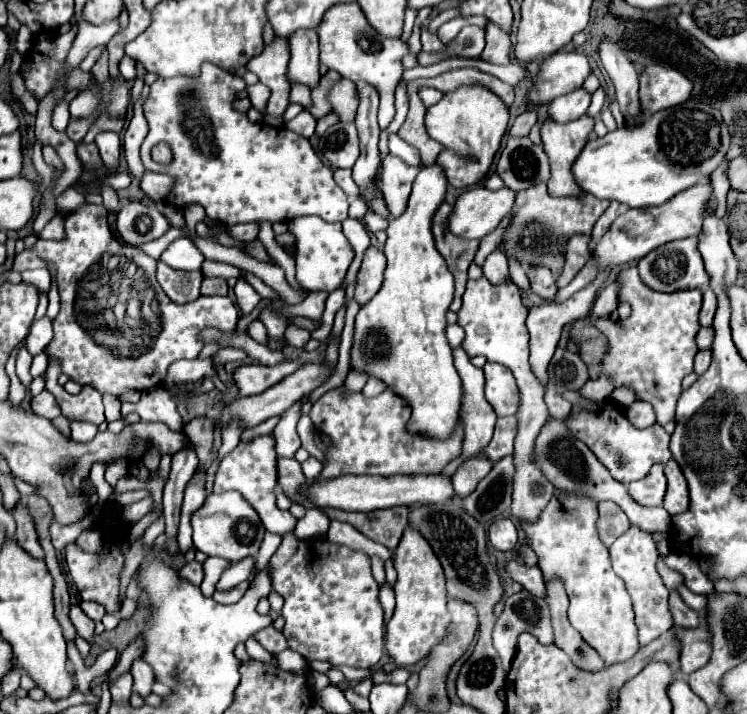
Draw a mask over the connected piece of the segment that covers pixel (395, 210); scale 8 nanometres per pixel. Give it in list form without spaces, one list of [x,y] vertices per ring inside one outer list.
[[[386,155],[382,163],[382,195],[390,217],[396,219],[404,213],[408,203],[408,193],[412,191],[412,181],[420,173],[420,167],[412,167],[394,155]]]

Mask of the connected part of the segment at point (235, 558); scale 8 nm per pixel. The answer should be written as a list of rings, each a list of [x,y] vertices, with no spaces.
[[[228,491],[222,495],[212,493],[204,501],[204,505],[192,515],[192,529],[194,529],[194,545],[198,551],[206,555],[224,557],[232,563],[238,563],[246,557],[254,557],[266,533],[258,513],[238,491]]]

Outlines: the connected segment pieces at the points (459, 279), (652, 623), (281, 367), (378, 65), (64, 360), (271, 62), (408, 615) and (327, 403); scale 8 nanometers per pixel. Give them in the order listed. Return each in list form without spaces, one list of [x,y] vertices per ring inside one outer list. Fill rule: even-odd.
[[[444,201],[440,205],[440,209],[434,213],[432,235],[434,235],[434,241],[436,241],[436,249],[446,259],[446,263],[448,263],[448,267],[450,267],[454,279],[456,279],[456,291],[454,291],[454,301],[450,305],[450,311],[458,311],[462,293],[466,289],[466,271],[468,271],[468,265],[474,259],[474,253],[478,251],[480,241],[458,239],[446,229],[450,209],[452,209],[452,205]]]
[[[630,525],[630,529],[610,545],[610,557],[616,575],[626,583],[626,589],[632,597],[638,625],[638,641],[640,645],[648,645],[672,627],[672,615],[668,611],[668,589],[664,587],[656,571],[658,551],[652,541],[652,535],[636,525]]]
[[[284,361],[278,365],[242,365],[236,369],[234,379],[236,385],[240,389],[240,395],[256,395],[272,385],[276,385],[278,381],[282,381],[284,377],[288,377],[290,373],[294,373],[298,369],[296,361]]]
[[[338,3],[332,5],[318,27],[320,37],[320,61],[340,73],[344,79],[350,79],[354,83],[364,81],[372,87],[376,87],[380,95],[380,111],[378,111],[378,125],[380,131],[386,131],[392,117],[394,117],[394,89],[402,76],[400,59],[408,53],[408,47],[404,41],[388,41],[380,37],[374,29],[370,29],[364,13],[360,13],[358,3]]]
[[[86,203],[64,217],[64,239],[62,241],[36,241],[32,249],[16,255],[14,269],[24,271],[32,267],[46,267],[44,261],[52,261],[58,271],[60,291],[60,313],[52,321],[54,339],[48,345],[48,353],[60,359],[62,373],[80,385],[94,385],[100,393],[120,395],[126,389],[154,389],[158,387],[170,363],[176,359],[198,357],[200,345],[198,333],[204,327],[234,329],[238,323],[238,311],[230,297],[198,297],[192,303],[178,305],[168,299],[156,281],[156,259],[144,255],[136,247],[124,247],[116,243],[108,229],[106,209],[102,205]]]
[[[274,37],[272,43],[264,45],[264,51],[262,51],[260,55],[254,55],[254,57],[246,63],[248,71],[256,73],[258,79],[260,79],[260,83],[264,83],[264,85],[272,91],[272,97],[268,99],[266,111],[272,113],[272,115],[278,115],[278,117],[284,113],[289,104],[291,85],[286,75],[288,68],[288,49],[290,49],[288,37]]]
[[[408,525],[392,557],[394,567],[398,571],[398,581],[394,585],[396,609],[386,625],[386,651],[400,667],[408,667],[422,661],[430,653],[432,645],[436,645],[436,641],[444,637],[450,621],[446,609],[444,571],[440,569],[440,561],[436,561],[432,547],[420,535],[422,533]]]
[[[340,387],[322,395],[310,411],[314,427],[326,433],[332,441],[332,447],[326,451],[328,465],[322,471],[322,477],[338,477],[346,473],[384,475],[384,477],[398,473],[437,474],[448,461],[456,459],[462,453],[462,439],[464,439],[462,425],[448,441],[436,441],[408,435],[406,433],[408,417],[410,417],[408,403],[402,397],[396,397],[392,391],[384,391],[378,397],[364,399],[362,393],[344,397]]]

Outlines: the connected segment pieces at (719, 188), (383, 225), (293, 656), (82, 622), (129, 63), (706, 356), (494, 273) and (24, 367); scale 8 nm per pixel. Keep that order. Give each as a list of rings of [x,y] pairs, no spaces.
[[[725,161],[721,166],[719,166],[711,175],[710,183],[713,187],[713,192],[715,193],[715,198],[717,201],[716,215],[723,218],[726,212],[726,195],[730,189],[730,184],[728,177],[726,175],[727,161]]]
[[[366,215],[364,217],[364,221],[366,221],[366,227],[372,231],[372,233],[376,233],[376,231],[386,231],[388,229],[388,219],[386,217],[380,217],[380,215]]]
[[[286,649],[280,654],[273,655],[278,663],[279,668],[285,671],[292,671],[299,675],[305,675],[308,672],[306,660],[297,652]]]
[[[78,605],[70,607],[70,621],[74,623],[74,627],[76,627],[80,637],[84,637],[86,641],[92,639],[92,635],[94,635],[94,621]]]
[[[124,55],[118,63],[118,71],[126,81],[134,81],[136,79],[136,61],[128,55]]]
[[[704,349],[704,351],[698,351],[696,359],[694,359],[694,371],[698,375],[702,375],[708,367],[710,367],[710,361],[712,361],[712,351],[710,349]]]
[[[496,249],[494,253],[490,253],[482,265],[482,271],[484,271],[484,277],[488,281],[494,281],[494,283],[500,283],[508,277],[508,263],[506,263],[506,257],[500,249]]]
[[[22,347],[18,351],[18,355],[16,355],[16,375],[18,375],[18,379],[22,381],[24,387],[28,387],[30,381],[32,381],[30,365],[32,365],[32,355],[30,355],[30,351],[26,347]]]

